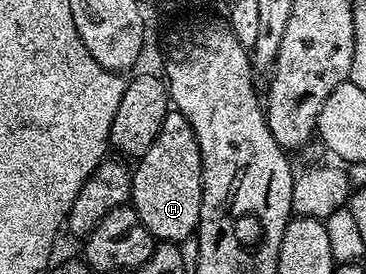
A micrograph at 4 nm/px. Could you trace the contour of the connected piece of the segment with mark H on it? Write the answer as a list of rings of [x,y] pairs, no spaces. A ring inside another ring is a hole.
[[[178,111],[168,112],[161,123],[159,140],[151,144],[138,165],[139,173],[137,169],[137,176],[133,181],[137,190],[137,200],[133,208],[141,223],[145,223],[156,242],[183,243],[190,233],[192,236],[198,230],[203,202],[203,161],[199,157],[199,144],[189,119],[185,119],[185,115]],[[163,153],[171,157],[172,165],[163,161]]]

